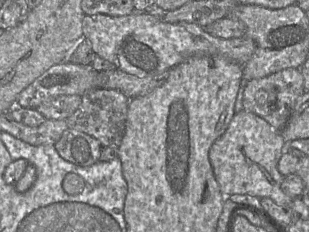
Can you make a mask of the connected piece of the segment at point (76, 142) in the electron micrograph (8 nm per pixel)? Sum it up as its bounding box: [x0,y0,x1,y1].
[54,128,100,166]

